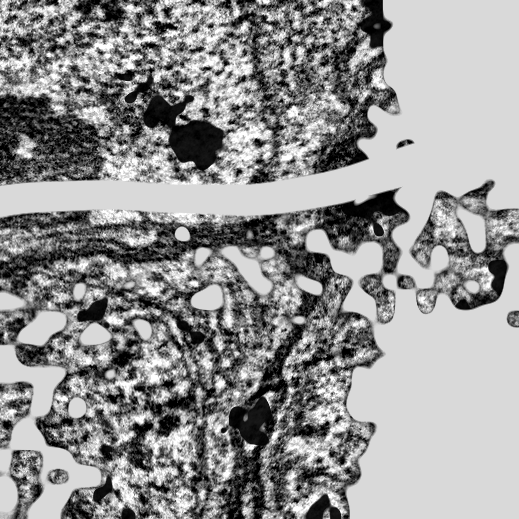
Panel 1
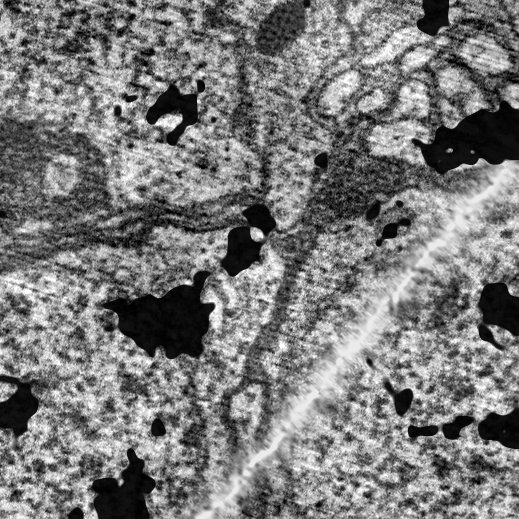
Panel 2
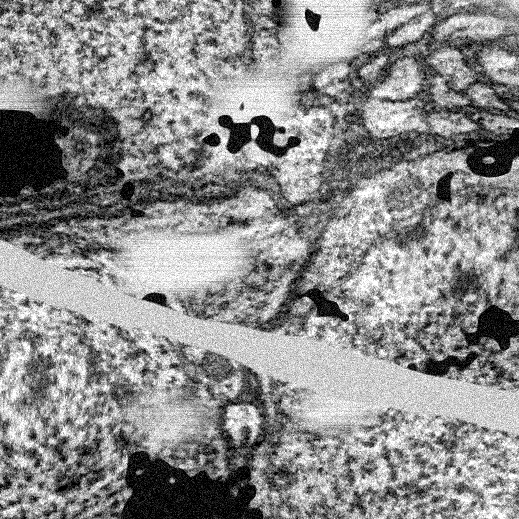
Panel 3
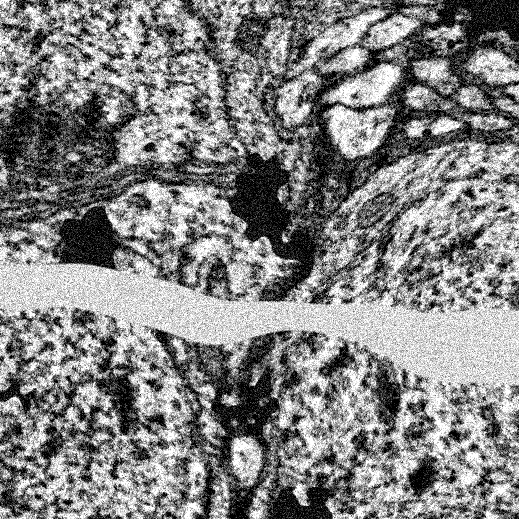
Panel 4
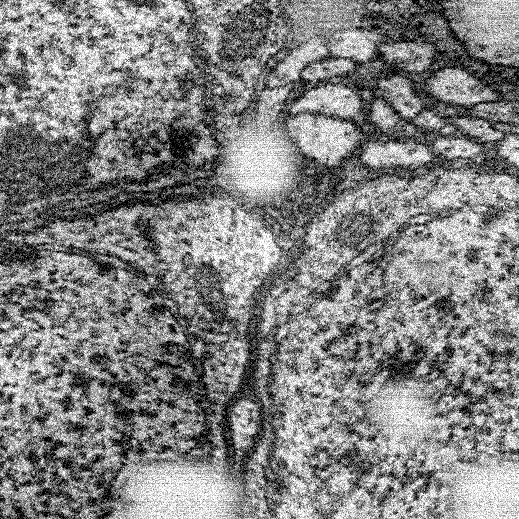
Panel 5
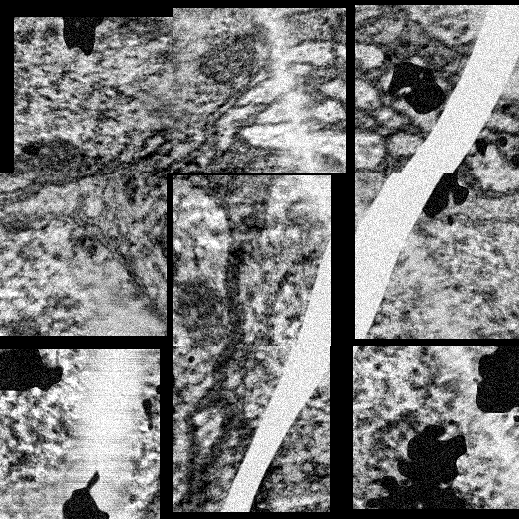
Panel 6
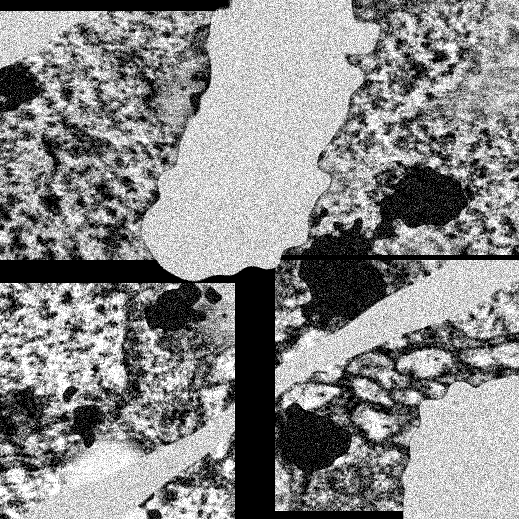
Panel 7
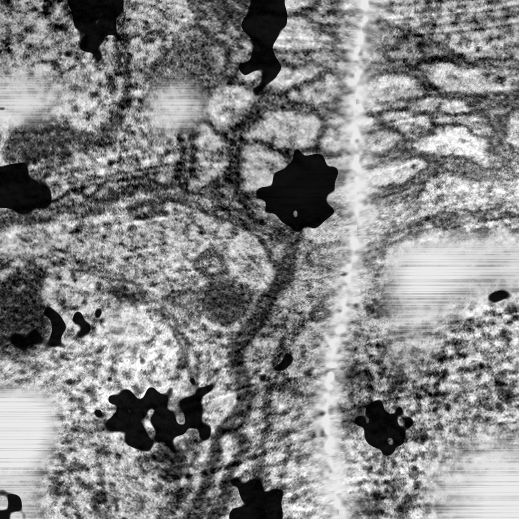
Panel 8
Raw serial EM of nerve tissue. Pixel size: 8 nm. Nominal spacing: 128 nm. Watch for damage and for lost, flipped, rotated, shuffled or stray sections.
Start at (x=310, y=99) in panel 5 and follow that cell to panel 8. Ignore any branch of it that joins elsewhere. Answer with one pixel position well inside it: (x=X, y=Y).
(x=287, y=130)

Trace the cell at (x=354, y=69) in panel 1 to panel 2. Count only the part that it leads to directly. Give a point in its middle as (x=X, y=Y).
(x=336, y=97)

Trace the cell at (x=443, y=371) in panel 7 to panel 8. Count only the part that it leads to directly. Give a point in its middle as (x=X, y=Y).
(x=390, y=91)

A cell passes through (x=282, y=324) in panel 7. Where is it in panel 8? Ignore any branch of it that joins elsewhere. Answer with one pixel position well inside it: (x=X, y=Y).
(x=233, y=105)

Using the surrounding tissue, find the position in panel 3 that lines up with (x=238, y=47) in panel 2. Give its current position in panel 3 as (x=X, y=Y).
(x=256, y=16)

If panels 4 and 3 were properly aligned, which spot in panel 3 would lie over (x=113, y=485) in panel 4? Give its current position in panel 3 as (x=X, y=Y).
(x=101, y=484)

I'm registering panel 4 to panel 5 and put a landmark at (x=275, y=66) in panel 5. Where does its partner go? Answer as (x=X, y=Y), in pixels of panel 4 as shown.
(x=274, y=69)

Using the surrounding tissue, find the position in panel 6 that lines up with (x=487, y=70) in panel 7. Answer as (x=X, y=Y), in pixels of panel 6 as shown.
(x=472, y=295)

